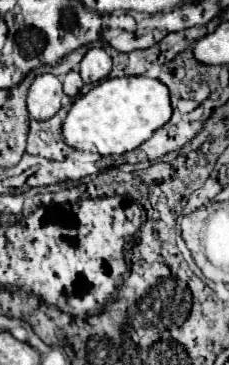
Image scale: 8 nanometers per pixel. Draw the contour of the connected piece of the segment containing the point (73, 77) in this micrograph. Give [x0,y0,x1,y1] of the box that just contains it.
[63,70,83,98]

